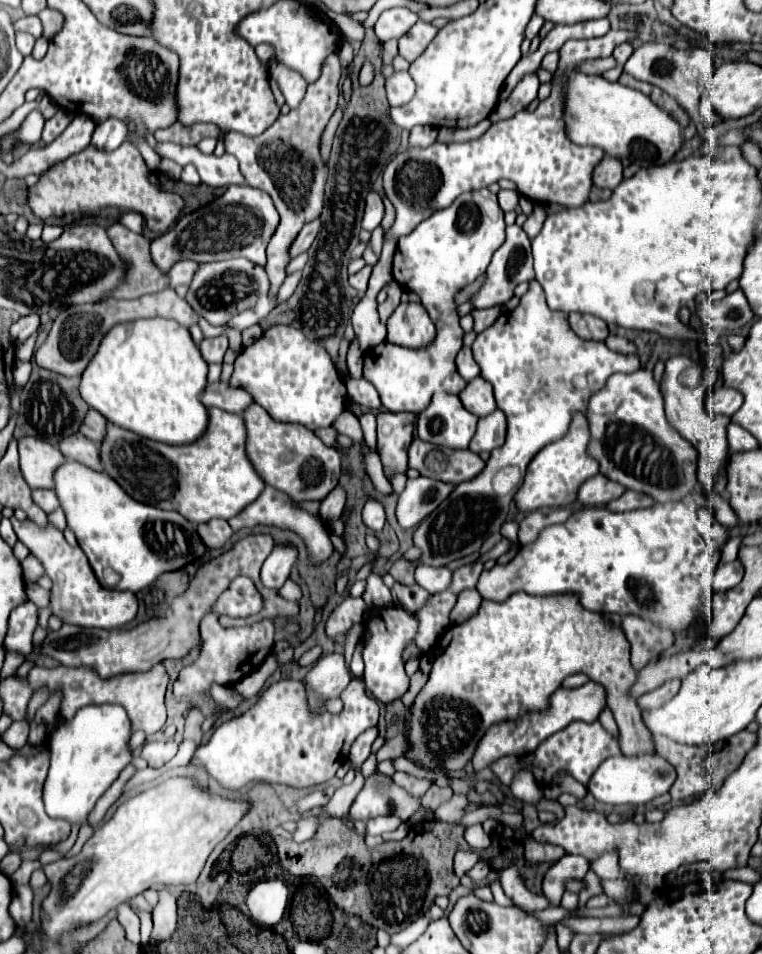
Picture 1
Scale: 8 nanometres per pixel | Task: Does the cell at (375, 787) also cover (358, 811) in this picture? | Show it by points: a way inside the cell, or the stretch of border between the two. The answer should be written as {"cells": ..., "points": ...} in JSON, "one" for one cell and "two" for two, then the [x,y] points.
{"cells":"one","points":[[366,799]]}

